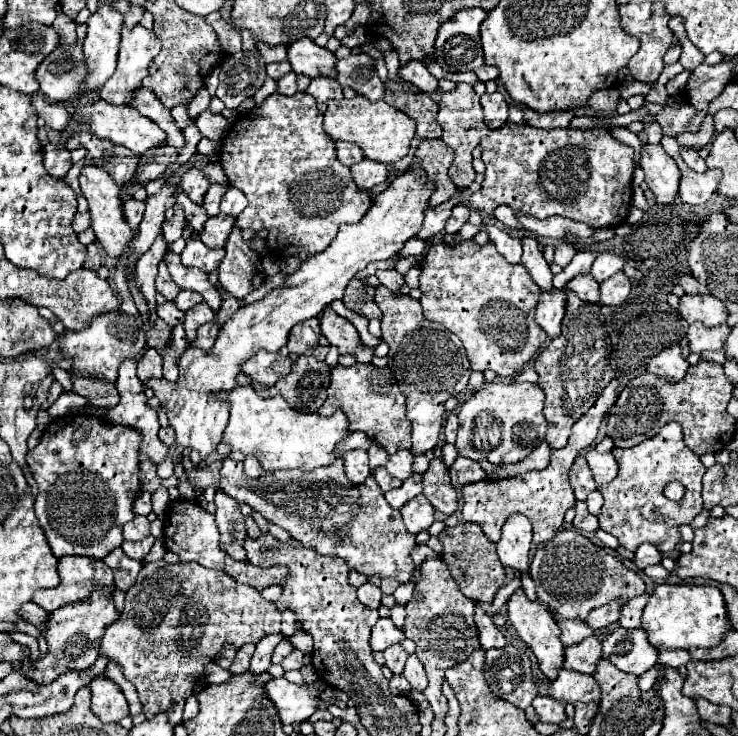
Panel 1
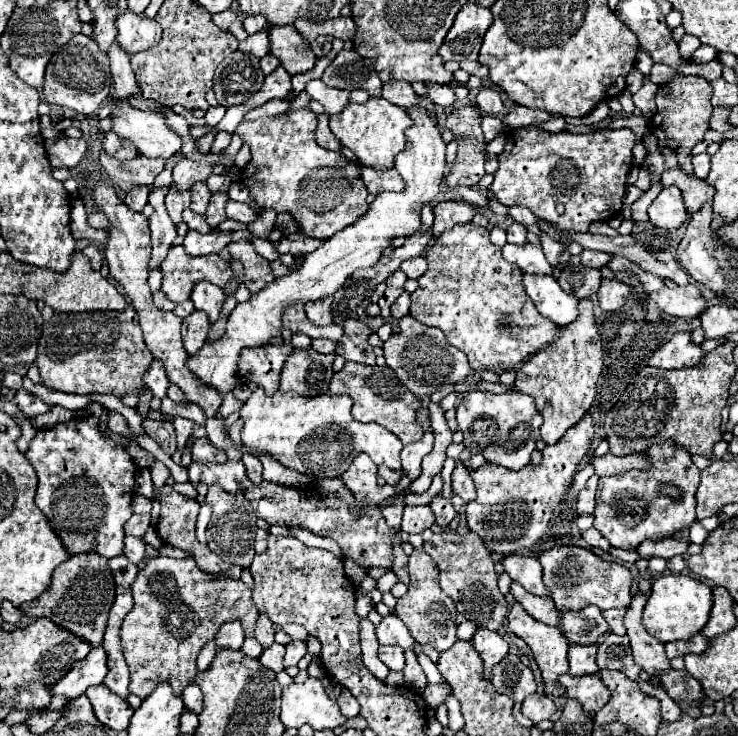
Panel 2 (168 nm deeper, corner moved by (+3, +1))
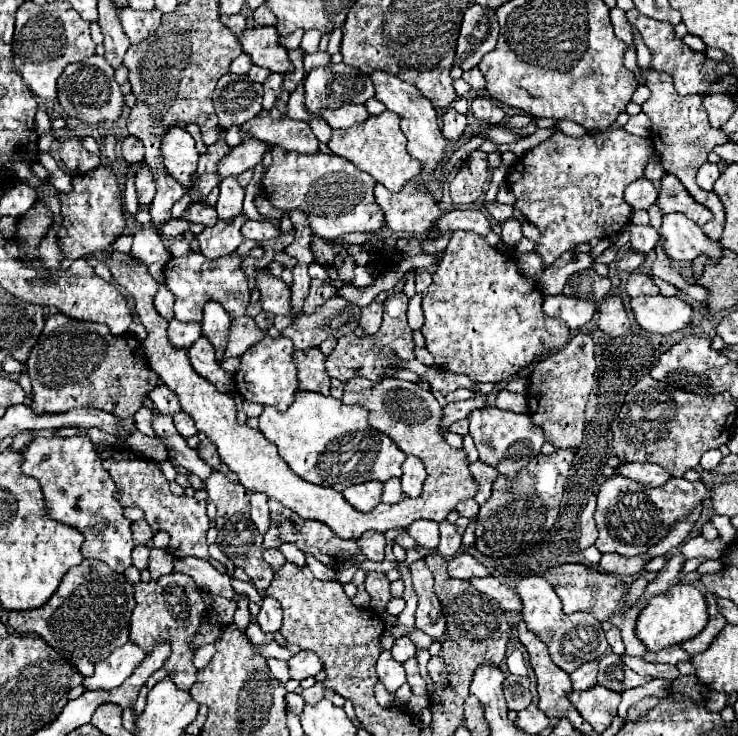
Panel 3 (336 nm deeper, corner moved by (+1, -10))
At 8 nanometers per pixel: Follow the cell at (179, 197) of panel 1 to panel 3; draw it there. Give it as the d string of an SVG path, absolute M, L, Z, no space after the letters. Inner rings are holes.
M171 218L169 222L165 222L163 226L161 226L161 232L163 232L163 236L165 236L165 247L170 253L170 244L167 244L167 238L169 236L179 236L179 234L183 234L183 232L193 232L193 234L201 234L201 230L203 230L203 226L201 224L195 224L195 222L189 222L189 220L183 220L183 218Z

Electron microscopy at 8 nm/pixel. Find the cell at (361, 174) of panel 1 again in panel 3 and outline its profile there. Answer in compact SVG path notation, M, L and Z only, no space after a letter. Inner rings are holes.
M375 184L375 200L383 208L393 232L431 232L441 216L433 196L425 188L417 190L413 184L405 184L401 192L389 192L383 184Z

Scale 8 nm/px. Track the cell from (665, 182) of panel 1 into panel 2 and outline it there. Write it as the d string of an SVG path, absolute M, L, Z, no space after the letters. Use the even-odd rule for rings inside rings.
M663 187L659 197L649 207L649 221L667 231L675 231L687 223L689 215L677 187Z

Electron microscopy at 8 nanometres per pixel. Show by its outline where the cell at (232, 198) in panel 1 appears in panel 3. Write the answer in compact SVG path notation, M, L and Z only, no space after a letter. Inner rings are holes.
M245 220L243 228L241 228L243 236L245 238L251 238L251 240L271 240L271 238L277 238L281 234L279 226L273 226L269 222L255 222L255 220Z

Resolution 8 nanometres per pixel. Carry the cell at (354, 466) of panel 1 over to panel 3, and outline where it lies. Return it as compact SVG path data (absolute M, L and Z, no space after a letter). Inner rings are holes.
M371 480L371 482L349 486L343 492L343 496L359 512L371 512L381 502L381 492L383 492L383 484L379 480Z

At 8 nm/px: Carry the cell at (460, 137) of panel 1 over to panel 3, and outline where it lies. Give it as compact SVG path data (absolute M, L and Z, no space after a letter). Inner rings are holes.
M473 152L463 162L461 170L449 184L449 194L453 204L463 206L479 200L485 192L485 182L489 178L487 170L487 154L485 152Z

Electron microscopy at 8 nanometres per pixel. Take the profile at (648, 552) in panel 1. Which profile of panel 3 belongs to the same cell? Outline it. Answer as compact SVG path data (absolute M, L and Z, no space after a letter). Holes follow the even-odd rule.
M703 536L699 538L689 538L683 546L681 546L681 554L685 560L691 558L721 558L721 540L715 538L711 542L707 542Z

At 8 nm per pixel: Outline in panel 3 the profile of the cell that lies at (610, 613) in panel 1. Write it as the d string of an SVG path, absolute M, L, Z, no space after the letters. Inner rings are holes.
M523 576L517 580L515 586L517 586L517 594L521 596L523 606L525 606L523 608L523 620L525 620L527 628L531 632L535 632L547 644L551 660L559 668L563 668L565 672L573 672L575 668L579 668L579 664L597 660L607 652L609 644L605 640L605 632L603 632L601 622L597 622L593 616L589 616L585 612L576 612L576 616L563 614L561 600L557 598L555 590L547 584L545 578Z

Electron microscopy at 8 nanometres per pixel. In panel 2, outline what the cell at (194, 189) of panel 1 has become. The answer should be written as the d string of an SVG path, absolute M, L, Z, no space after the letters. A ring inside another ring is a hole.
M197 183L191 187L191 209L199 215L205 215L207 211L207 205L209 205L209 199L211 199L211 191L207 189L205 183Z

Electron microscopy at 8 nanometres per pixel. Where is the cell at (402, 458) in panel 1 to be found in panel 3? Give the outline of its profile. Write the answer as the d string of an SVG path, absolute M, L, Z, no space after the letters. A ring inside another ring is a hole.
M297 392L285 412L265 406L259 416L259 430L271 440L287 466L307 482L329 486L335 492L369 482L401 476L401 464L407 458L389 436L367 426L367 412L361 406L345 406L333 396Z

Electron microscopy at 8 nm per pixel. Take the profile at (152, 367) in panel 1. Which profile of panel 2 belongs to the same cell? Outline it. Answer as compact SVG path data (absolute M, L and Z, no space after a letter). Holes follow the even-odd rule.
M153 361L151 369L145 373L143 381L145 381L145 385L149 387L149 391L151 391L157 399L163 399L163 397L167 395L169 385L171 385L171 383L169 383L169 377L167 377L167 373L165 373L165 369L163 369L163 363L161 363L161 361Z

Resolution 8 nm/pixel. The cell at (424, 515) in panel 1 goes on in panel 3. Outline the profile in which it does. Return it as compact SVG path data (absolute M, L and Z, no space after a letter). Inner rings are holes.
M415 520L409 528L407 534L417 542L417 546L435 550L439 544L439 524L433 520Z

